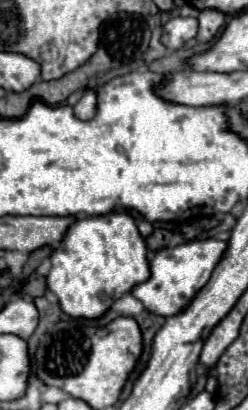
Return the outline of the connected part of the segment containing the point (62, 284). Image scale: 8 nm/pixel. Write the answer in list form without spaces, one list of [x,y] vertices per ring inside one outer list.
[[[126,212],[82,218],[68,228],[62,246],[50,256],[52,268],[48,272],[48,288],[58,296],[62,312],[70,318],[98,320],[112,308],[114,300],[150,278],[150,262],[146,256],[144,238],[134,218]]]

